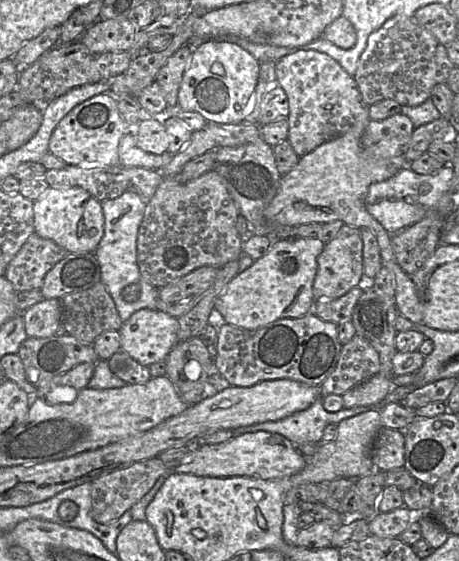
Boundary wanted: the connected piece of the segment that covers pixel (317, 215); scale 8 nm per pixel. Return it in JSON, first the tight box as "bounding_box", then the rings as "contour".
{"bounding_box":[264,120,423,325],"contour":[[[359,120],[345,134],[326,141],[301,156],[296,166],[282,176],[276,195],[264,210],[264,217],[272,225],[285,227],[338,220],[357,229],[368,228],[377,239],[382,266],[389,268],[394,275],[397,313],[414,325],[423,325],[415,284],[396,261],[391,246],[391,234],[367,211],[365,206],[365,197],[372,183],[384,181],[407,166],[403,155],[375,158],[364,152],[361,137],[370,120]]]}

